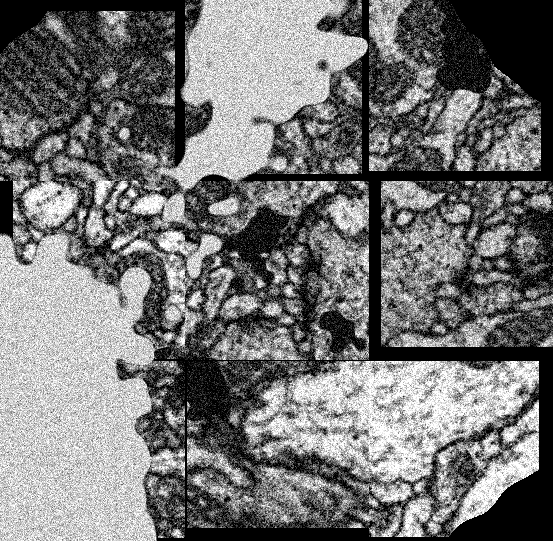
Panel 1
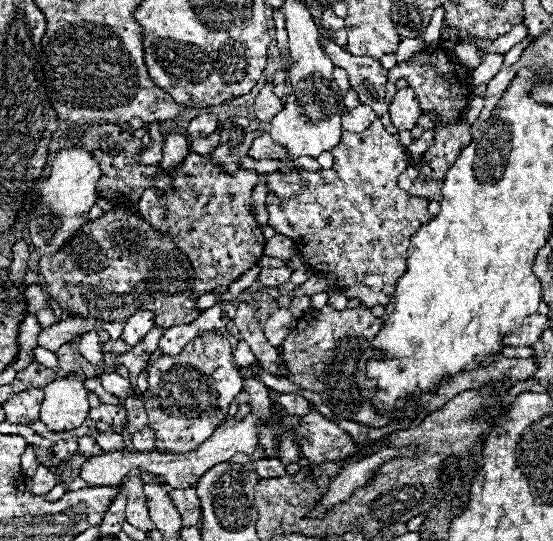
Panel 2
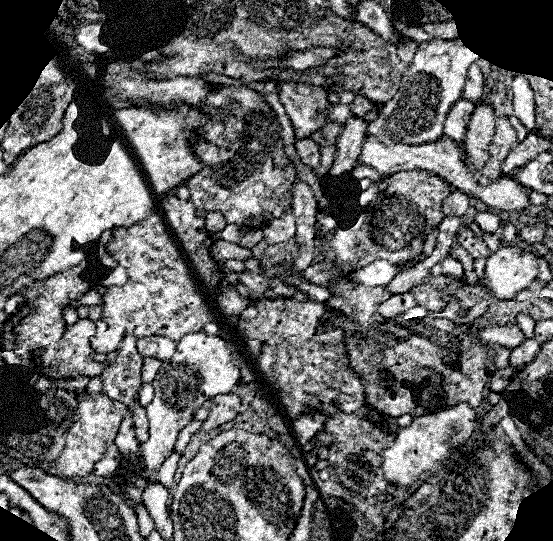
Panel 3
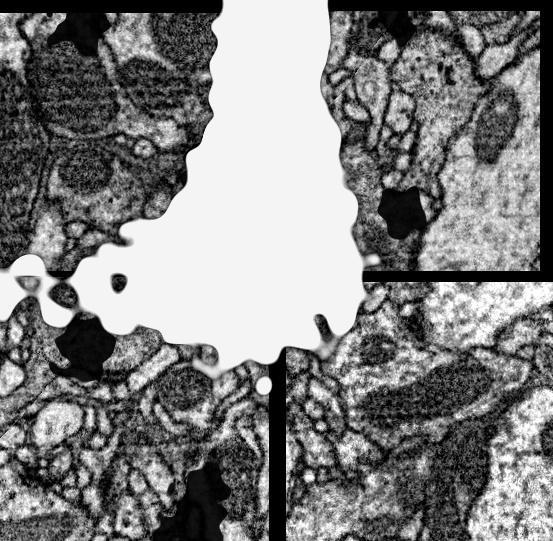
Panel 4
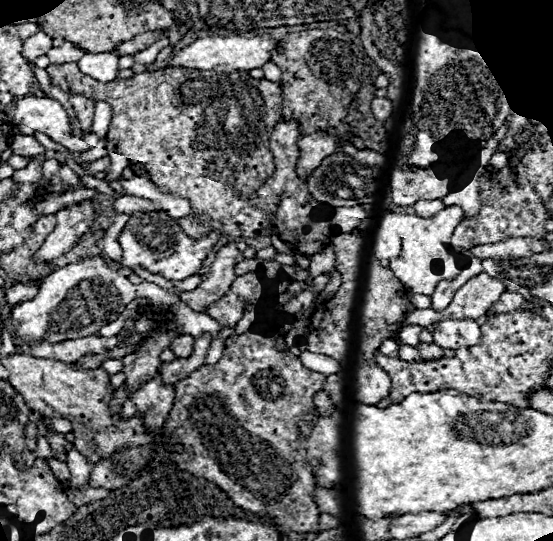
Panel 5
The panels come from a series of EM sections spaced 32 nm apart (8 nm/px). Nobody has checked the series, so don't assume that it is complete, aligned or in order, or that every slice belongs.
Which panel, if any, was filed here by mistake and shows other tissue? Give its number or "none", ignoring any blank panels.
none

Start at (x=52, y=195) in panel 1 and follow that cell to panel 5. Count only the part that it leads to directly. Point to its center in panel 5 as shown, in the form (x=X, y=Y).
(x=45, y=117)

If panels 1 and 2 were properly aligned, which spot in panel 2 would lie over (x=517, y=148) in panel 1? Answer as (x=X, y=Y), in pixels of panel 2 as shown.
(x=367, y=9)

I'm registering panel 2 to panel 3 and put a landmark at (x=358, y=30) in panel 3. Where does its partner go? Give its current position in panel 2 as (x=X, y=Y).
(x=320, y=531)

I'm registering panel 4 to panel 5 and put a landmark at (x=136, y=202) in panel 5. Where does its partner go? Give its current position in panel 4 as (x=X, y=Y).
(x=149, y=392)

